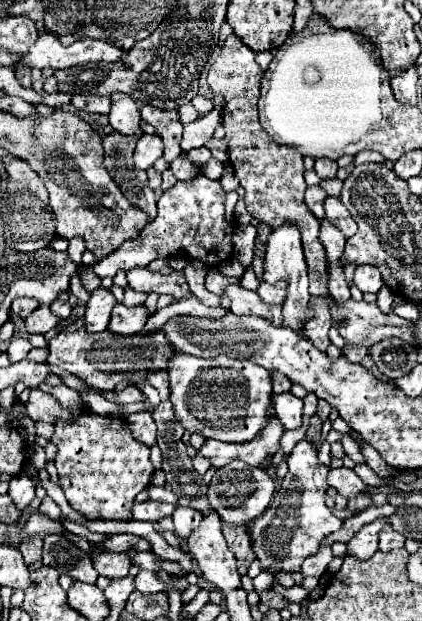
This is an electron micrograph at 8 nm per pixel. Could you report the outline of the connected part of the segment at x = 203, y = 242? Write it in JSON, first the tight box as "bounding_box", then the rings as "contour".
{"bounding_box":[91,175,233,279],"contour":[[[199,175],[191,181],[179,181],[175,187],[171,187],[169,191],[165,191],[159,201],[157,201],[157,219],[153,223],[149,223],[147,227],[143,227],[137,235],[137,239],[129,239],[123,247],[119,247],[117,251],[113,251],[113,255],[107,255],[101,263],[91,265],[93,271],[103,279],[103,277],[115,277],[119,271],[129,271],[133,267],[143,267],[149,265],[153,259],[161,259],[161,257],[171,257],[171,255],[185,255],[189,259],[197,259],[201,263],[205,263],[207,267],[215,267],[219,263],[223,263],[225,259],[231,257],[233,253],[233,223],[225,217],[225,191],[221,187],[219,181],[211,181],[205,175]]]}

